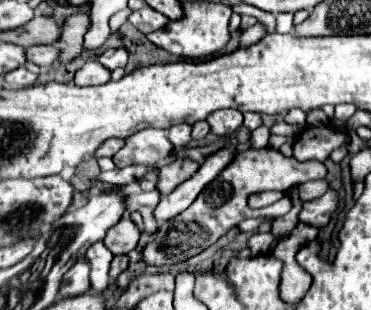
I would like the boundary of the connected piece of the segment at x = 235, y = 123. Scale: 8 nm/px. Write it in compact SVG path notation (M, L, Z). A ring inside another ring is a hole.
M217 110L207 116L207 122L209 122L213 134L225 136L243 124L243 114L237 110Z

